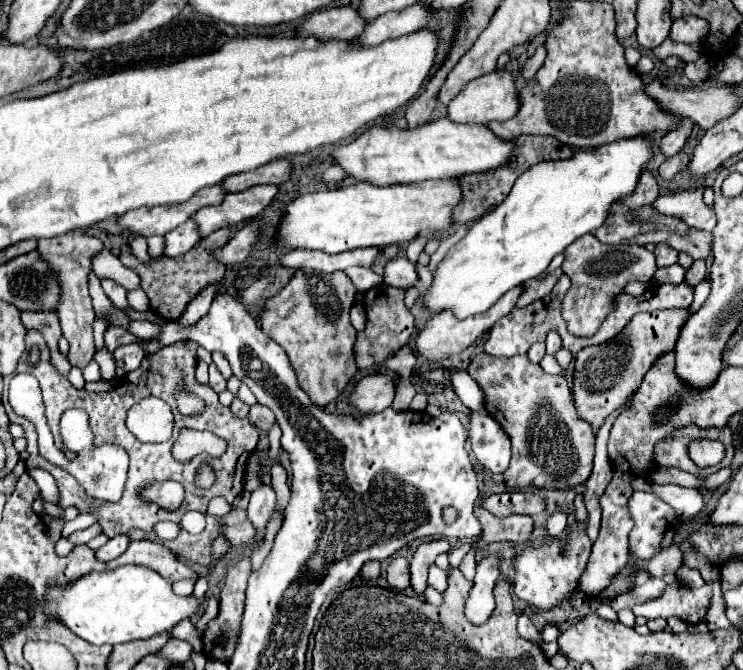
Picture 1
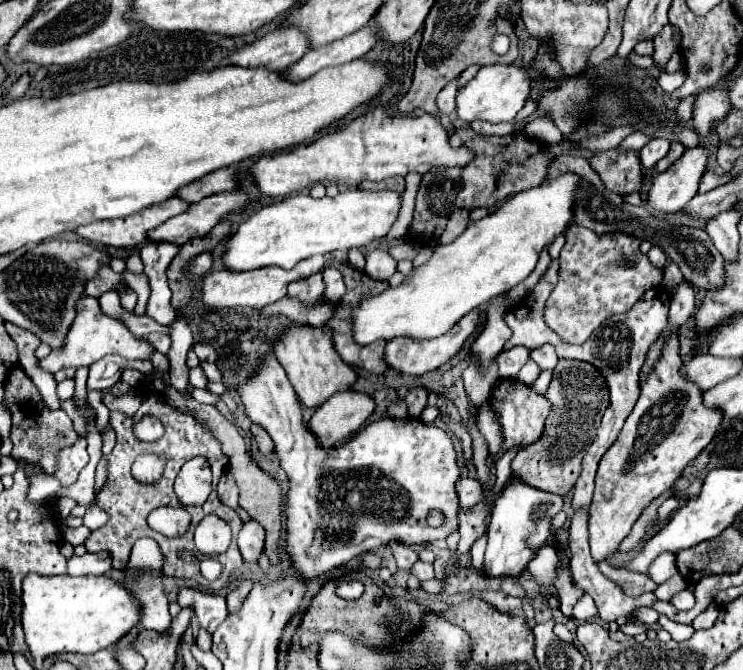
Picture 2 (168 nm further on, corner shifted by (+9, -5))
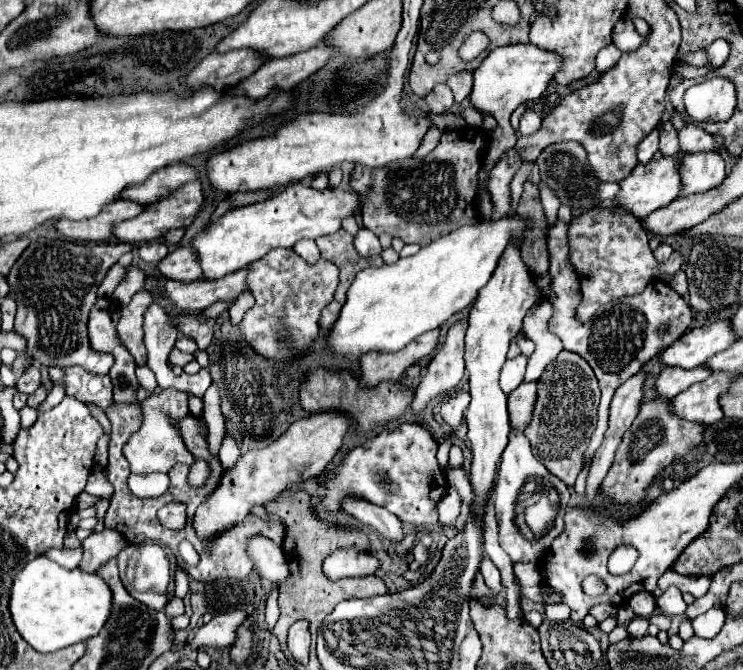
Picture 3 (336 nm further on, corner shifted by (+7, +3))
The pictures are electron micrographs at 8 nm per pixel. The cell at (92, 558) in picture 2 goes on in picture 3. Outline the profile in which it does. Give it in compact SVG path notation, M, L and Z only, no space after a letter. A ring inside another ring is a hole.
M48 549L44 555L66 569L76 569L82 559L82 549Z

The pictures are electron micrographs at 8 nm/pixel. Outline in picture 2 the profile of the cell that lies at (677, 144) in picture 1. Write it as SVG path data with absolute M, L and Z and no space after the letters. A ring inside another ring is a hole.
M652 139L640 151L642 167L652 169L660 159L664 159L668 155L668 151L670 151L670 141L666 141L666 139Z

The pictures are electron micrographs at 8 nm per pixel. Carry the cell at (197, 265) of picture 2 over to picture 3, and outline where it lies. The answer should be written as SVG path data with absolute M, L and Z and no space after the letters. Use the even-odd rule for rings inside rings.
M180 245L176 247L172 253L166 255L166 259L162 259L158 265L158 277L162 279L172 279L172 281L182 281L182 283L190 283L200 279L202 273L198 273L198 263L194 261L194 251L188 245Z

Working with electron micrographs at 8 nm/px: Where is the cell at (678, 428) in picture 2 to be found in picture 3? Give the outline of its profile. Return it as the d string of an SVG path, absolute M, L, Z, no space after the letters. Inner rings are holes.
M654 399L642 405L632 427L624 433L616 459L602 483L602 491L606 497L618 503L636 505L644 497L644 491L648 489L652 479L664 467L668 467L674 459L684 457L688 451L692 451L702 441L704 425L694 425L690 421L670 417L670 413L666 413L666 405L668 405L666 399Z

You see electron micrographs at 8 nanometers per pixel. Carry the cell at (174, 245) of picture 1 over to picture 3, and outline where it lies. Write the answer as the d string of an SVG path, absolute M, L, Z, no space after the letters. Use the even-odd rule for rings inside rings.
M150 241L150 243L144 243L138 247L138 255L142 261L146 263L158 263L160 259L164 259L166 255L170 253L168 245L162 243L162 241Z

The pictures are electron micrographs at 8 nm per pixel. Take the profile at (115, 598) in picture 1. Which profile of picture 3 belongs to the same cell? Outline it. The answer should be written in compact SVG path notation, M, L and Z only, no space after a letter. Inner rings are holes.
M40 555L26 563L26 567L14 577L10 593L10 615L16 631L38 653L50 653L68 645L94 637L110 615L112 593L108 585L80 569L64 569L48 557Z

